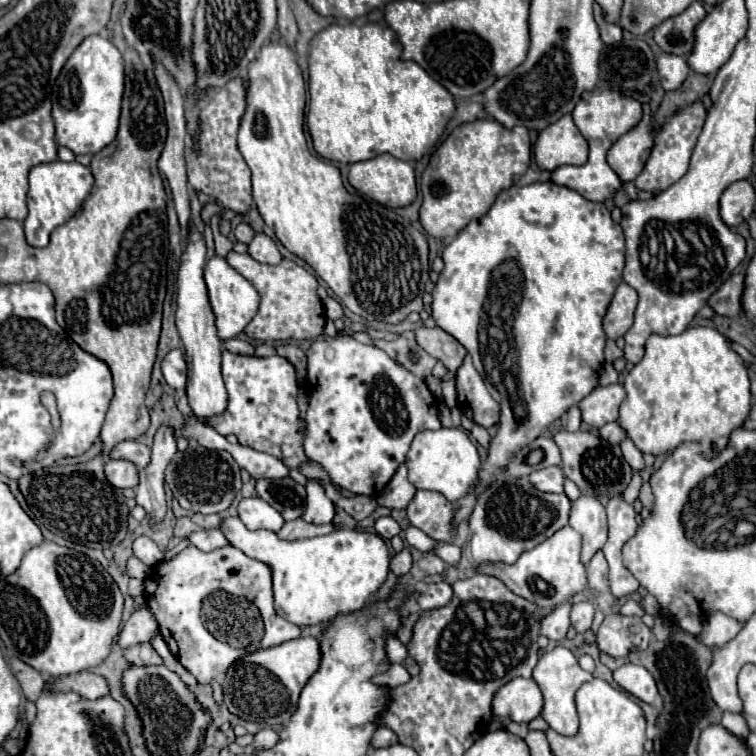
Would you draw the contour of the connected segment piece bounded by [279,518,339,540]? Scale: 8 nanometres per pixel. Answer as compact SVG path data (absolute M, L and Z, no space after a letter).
M303 518L293 520L293 532L279 532L281 538L285 540L295 540L295 538L311 538L311 536L321 536L321 534L329 534L333 530L337 530L339 526L331 524L309 524Z

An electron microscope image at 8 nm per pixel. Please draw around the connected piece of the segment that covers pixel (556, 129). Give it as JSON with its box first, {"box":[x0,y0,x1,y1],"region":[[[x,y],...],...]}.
{"box":[533,114,587,170],"region":[[[571,114],[549,124],[537,138],[533,154],[541,170],[555,170],[563,164],[581,166],[587,162],[587,140],[575,126]]]}

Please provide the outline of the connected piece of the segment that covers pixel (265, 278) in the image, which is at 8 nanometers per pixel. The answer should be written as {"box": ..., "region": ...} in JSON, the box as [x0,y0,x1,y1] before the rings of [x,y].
{"box":[227,250,325,340],"region":[[[231,250],[227,254],[227,262],[261,294],[261,306],[257,316],[247,324],[245,334],[255,340],[315,340],[323,334],[325,326],[325,310],[321,298],[317,296],[317,278],[307,272],[303,266],[295,264],[293,260],[283,258],[279,264],[269,266],[253,260],[247,252],[239,254]]]}

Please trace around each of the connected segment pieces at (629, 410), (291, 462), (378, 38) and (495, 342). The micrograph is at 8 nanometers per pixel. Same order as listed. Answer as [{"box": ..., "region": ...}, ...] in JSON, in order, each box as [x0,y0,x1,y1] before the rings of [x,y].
[{"box":[619,326,751,456],"region":[[[693,326],[675,336],[651,334],[643,360],[625,376],[623,386],[627,398],[621,404],[619,424],[641,452],[655,456],[673,452],[681,442],[697,442],[705,448],[705,456],[713,456],[713,448],[723,448],[725,436],[741,428],[751,410],[749,376],[743,358],[731,348],[731,338],[707,326]]]},{"box":[207,350,307,468],"region":[[[223,350],[221,374],[227,388],[227,408],[221,414],[211,416],[207,422],[219,434],[235,434],[241,446],[249,446],[257,452],[267,452],[283,460],[291,468],[299,468],[307,460],[301,440],[305,432],[299,432],[305,426],[299,420],[297,408],[297,378],[295,368],[287,358],[281,356],[241,356]]]},{"box":[307,22,455,164],"region":[[[369,22],[361,28],[355,24],[345,26],[353,28],[339,28],[339,24],[331,24],[311,40],[307,126],[315,152],[319,152],[327,160],[341,164],[369,160],[379,154],[391,154],[405,162],[421,160],[437,146],[441,134],[445,132],[445,126],[455,112],[455,98],[441,84],[437,84],[417,62],[403,62],[399,58],[401,42],[387,24]]]},{"box":[433,182,625,526],"region":[[[537,182],[503,190],[489,212],[471,220],[443,250],[443,262],[445,268],[433,290],[433,318],[439,328],[465,346],[487,390],[501,404],[499,430],[491,438],[477,484],[455,506],[453,524],[459,526],[469,520],[477,496],[495,482],[515,454],[597,386],[597,374],[605,360],[601,320],[621,282],[625,242],[621,226],[613,222],[603,204],[585,200],[571,188]]]}]

